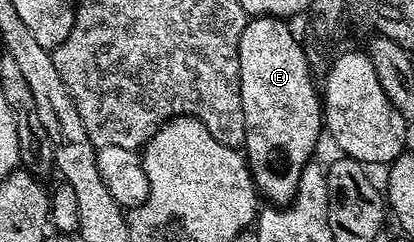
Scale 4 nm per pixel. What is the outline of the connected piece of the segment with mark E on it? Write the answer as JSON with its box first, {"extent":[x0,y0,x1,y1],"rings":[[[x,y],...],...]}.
{"extent":[238,17,324,205],"rings":[[[254,17],[247,22],[244,33],[240,37],[240,49],[238,56],[240,57],[240,97],[244,105],[244,125],[246,126],[246,141],[244,144],[244,154],[247,163],[250,165],[250,176],[254,178],[254,186],[263,196],[266,195],[271,204],[286,205],[294,198],[296,189],[300,185],[300,177],[304,173],[306,164],[315,158],[314,146],[318,143],[318,134],[323,134],[324,131],[324,103],[320,98],[320,91],[314,88],[314,79],[312,68],[309,61],[306,59],[306,53],[303,44],[298,44],[296,36],[290,32],[289,22],[283,21],[278,17]]]}

